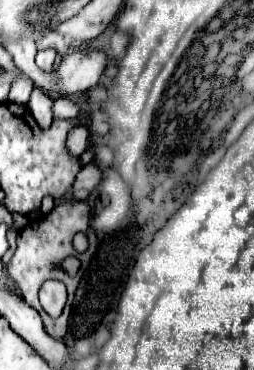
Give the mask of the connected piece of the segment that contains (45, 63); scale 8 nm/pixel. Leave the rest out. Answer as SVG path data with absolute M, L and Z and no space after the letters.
M45 48L45 50L39 50L37 52L37 66L45 72L51 72L53 70L53 62L55 62L55 48Z

